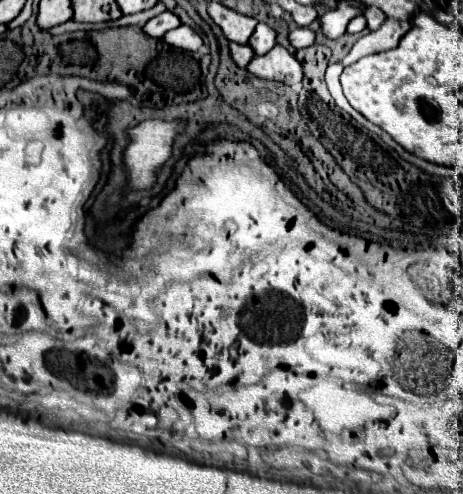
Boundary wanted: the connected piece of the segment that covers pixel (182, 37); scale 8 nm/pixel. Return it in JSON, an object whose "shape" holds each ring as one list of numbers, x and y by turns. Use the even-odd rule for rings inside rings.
{"shape":[[180,24,172,32,168,32,164,36,164,42,170,44,170,46,174,46,174,48,188,50,188,52,196,52,204,44,202,36,192,26,186,26,186,24]]}

